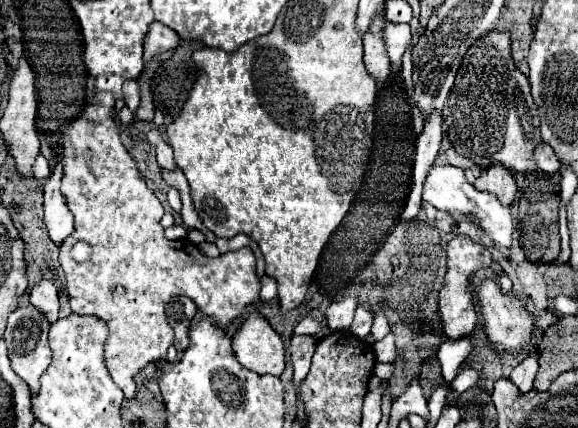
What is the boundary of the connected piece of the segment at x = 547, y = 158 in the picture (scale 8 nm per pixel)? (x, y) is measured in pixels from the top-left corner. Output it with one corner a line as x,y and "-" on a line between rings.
544,142
535,148
535,162
537,163
537,171
545,173
553,174
560,168
559,160
553,149

